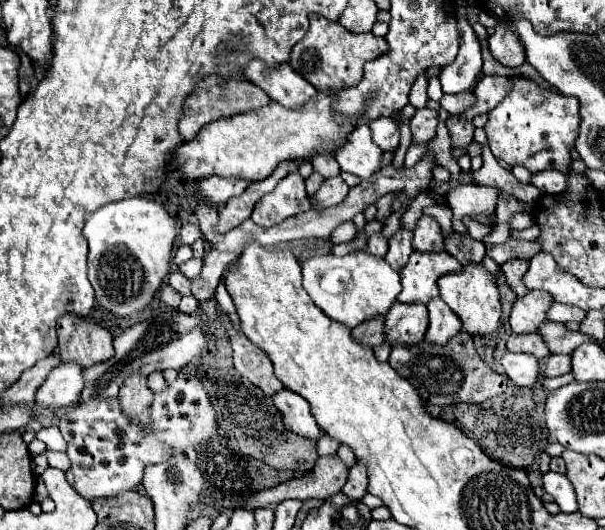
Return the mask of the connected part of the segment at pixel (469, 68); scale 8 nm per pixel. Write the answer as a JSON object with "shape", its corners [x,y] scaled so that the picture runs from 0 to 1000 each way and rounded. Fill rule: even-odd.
{"shape":[[[755,32],[755,51],[759,51],[759,104],[745,123],[732,126],[726,142],[732,175],[775,172],[782,153],[795,142],[798,115],[788,66],[769,32]]]}

